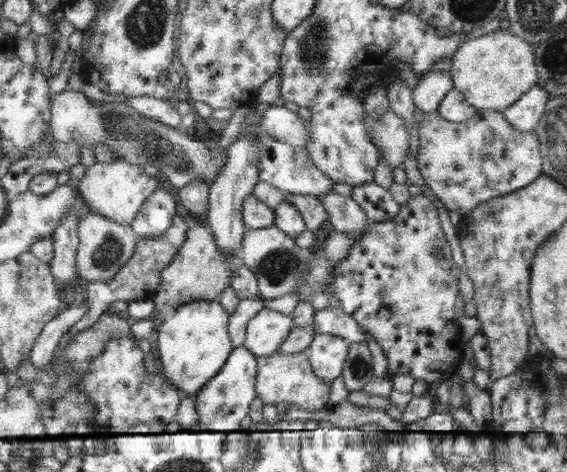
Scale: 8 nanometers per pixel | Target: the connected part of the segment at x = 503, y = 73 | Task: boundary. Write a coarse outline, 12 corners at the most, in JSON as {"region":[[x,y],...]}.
{"region":[[499,29],[451,54],[453,88],[501,112],[537,81],[531,47]]}

